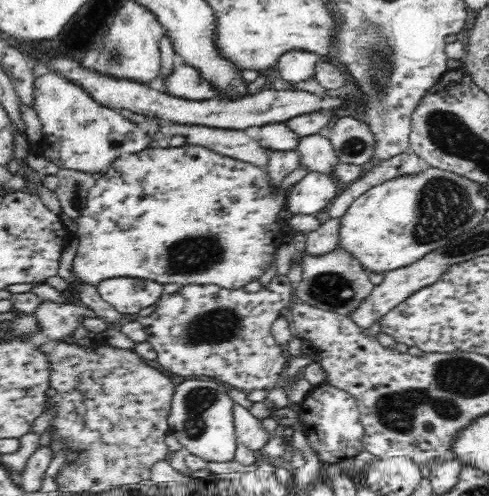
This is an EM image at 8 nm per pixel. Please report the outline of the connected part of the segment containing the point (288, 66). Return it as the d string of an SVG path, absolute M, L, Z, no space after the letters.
M289 51L278 60L278 72L288 84L298 84L314 77L314 68L318 62L322 62L318 54Z

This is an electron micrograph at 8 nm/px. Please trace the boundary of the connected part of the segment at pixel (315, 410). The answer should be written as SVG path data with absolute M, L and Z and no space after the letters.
M324 382L314 386L309 396L300 405L303 432L318 456L320 466L354 458L362 450L364 427L360 422L356 400L348 392Z

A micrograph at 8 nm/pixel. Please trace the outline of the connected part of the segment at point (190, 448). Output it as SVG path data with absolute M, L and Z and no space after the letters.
M187 379L175 386L167 421L170 433L182 444L184 452L199 456L206 462L233 460L238 442L232 416L235 404L229 390L230 386L218 380Z

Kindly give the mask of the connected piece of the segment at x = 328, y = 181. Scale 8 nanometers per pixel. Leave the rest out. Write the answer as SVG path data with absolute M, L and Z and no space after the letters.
M315 170L297 182L287 197L286 207L292 214L316 215L336 198L338 182Z

